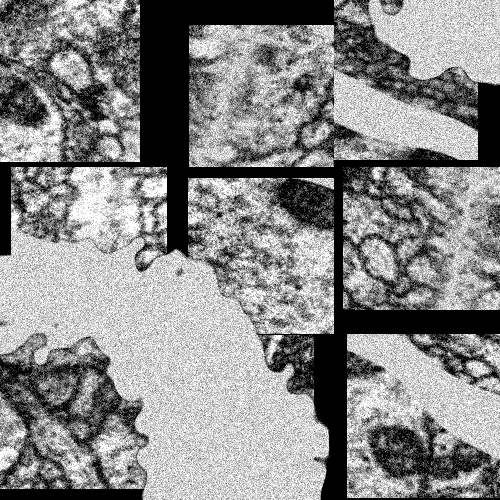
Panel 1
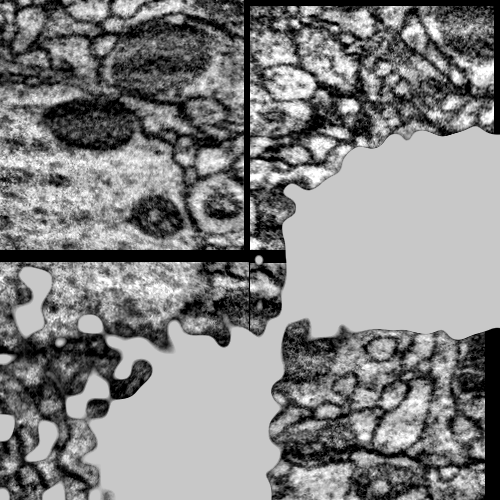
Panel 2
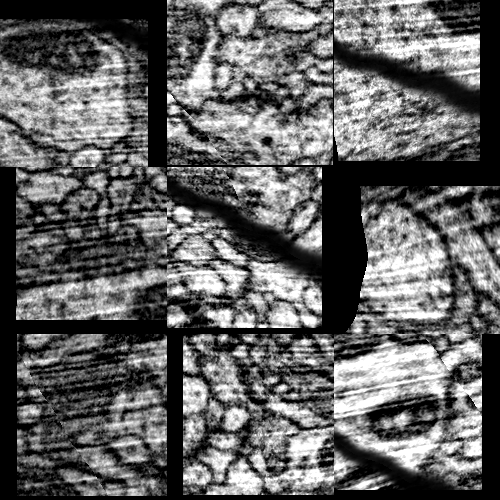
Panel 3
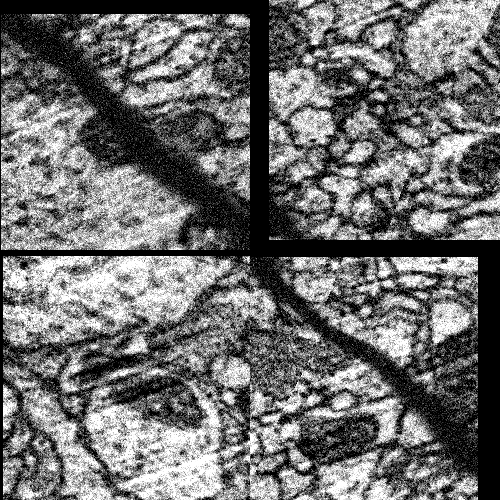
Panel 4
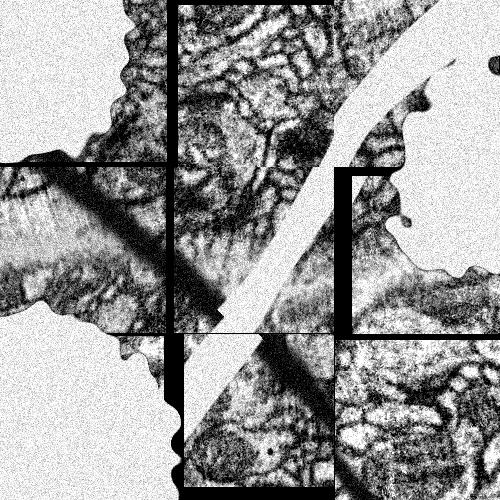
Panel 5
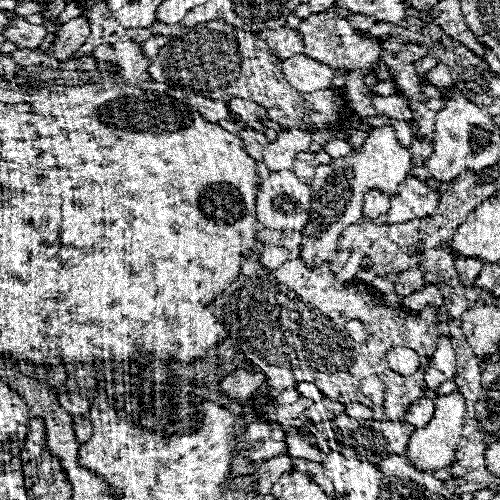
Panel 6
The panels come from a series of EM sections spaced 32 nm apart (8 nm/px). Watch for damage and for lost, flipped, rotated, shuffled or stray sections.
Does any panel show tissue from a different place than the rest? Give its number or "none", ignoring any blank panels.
5

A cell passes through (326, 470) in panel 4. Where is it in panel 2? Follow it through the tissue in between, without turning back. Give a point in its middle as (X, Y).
(328, 484)

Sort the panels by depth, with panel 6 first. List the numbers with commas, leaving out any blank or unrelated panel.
6, 2, 3, 4, 1

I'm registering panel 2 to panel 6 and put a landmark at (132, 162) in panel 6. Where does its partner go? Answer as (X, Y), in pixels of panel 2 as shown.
(83, 183)

